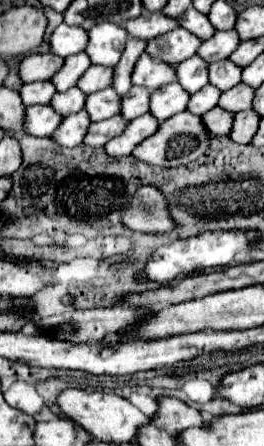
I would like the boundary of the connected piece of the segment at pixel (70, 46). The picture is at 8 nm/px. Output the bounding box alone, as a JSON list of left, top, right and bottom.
[51,24,89,58]

